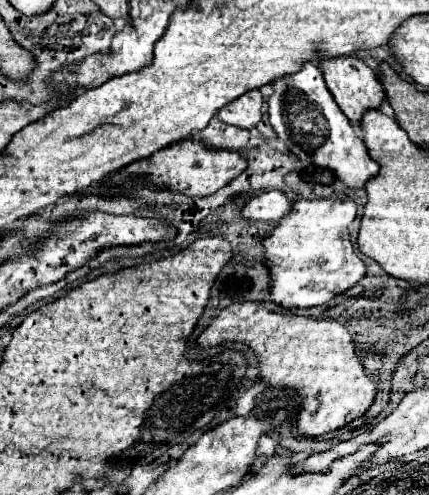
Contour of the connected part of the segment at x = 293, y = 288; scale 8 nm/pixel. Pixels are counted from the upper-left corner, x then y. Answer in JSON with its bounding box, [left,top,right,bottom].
[243,190,365,308]

